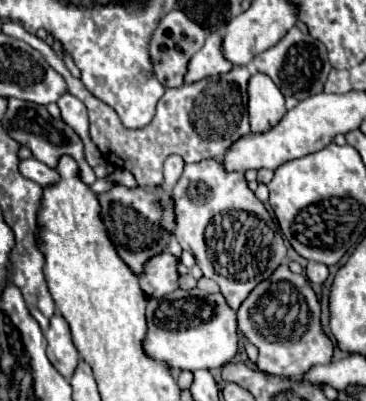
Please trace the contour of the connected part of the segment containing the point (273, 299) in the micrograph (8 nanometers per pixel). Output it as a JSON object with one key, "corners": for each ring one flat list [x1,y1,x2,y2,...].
{"corners":[[281,265,267,281,261,281,249,297,243,301,243,305,237,311,237,325,239,329,247,335,249,343,253,343,259,349,259,359,257,367,265,373,271,375,281,375,281,377,295,377,301,379,301,375,311,367,311,365,325,365,331,363,333,357,333,343,327,339,327,335,321,329,321,307,319,299,313,293,309,281,305,275,295,275,289,271,287,265]]}

